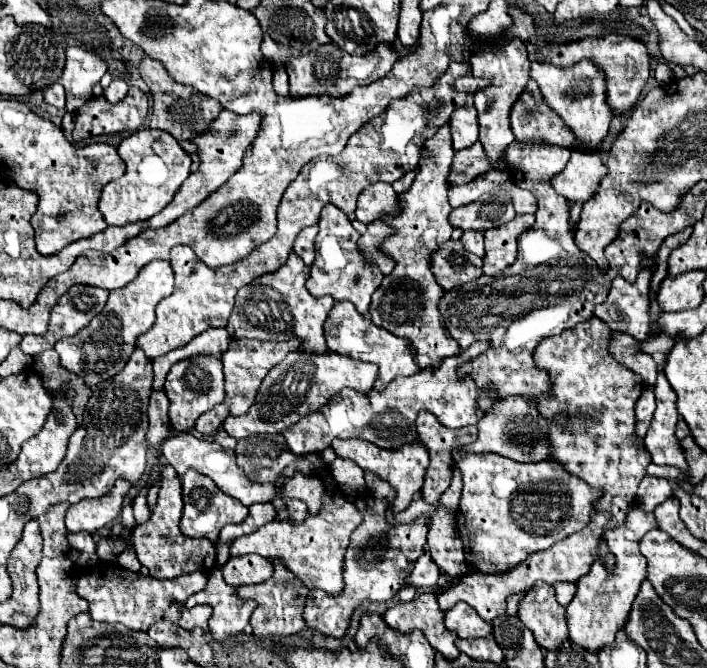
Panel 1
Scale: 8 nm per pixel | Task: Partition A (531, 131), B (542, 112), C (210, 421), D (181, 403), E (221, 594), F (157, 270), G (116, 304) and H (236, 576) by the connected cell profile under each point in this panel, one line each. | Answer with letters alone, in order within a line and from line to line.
A B
C
D
E
F G
H

